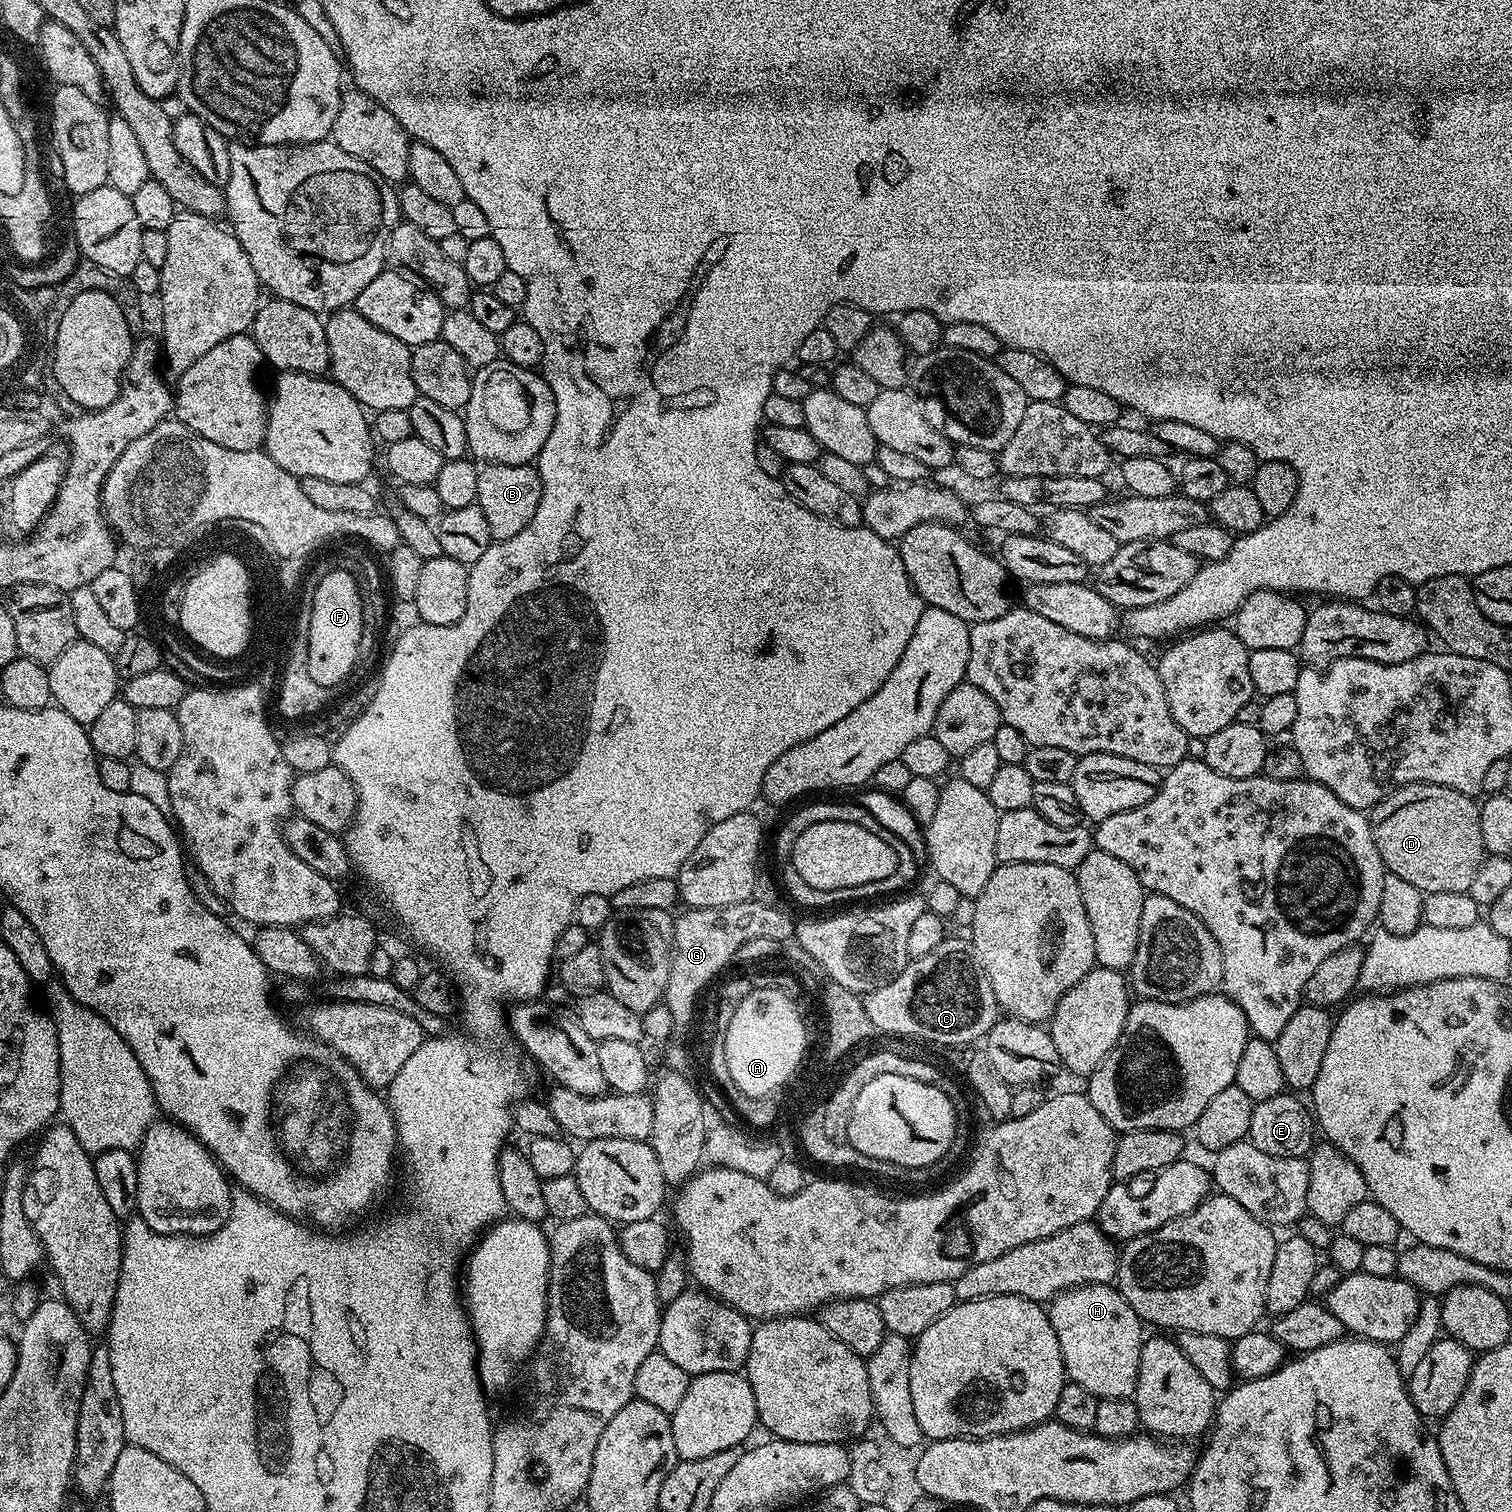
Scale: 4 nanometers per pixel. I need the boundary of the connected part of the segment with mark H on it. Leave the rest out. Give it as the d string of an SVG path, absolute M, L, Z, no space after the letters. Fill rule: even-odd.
M1083 1284L1077 1288L1067 1288L1060 1295L1050 1301L1050 1307L1047 1309L1050 1318L1050 1326L1054 1326L1054 1334L1058 1334L1058 1346L1062 1350L1062 1362L1067 1379L1078 1386L1086 1386L1086 1390L1090 1390L1090 1394L1094 1394L1097 1398L1105 1400L1106 1398L1132 1398L1136 1395L1136 1383L1138 1382L1138 1366L1140 1365L1140 1345L1144 1343L1145 1333L1140 1333L1142 1329L1142 1321L1138 1314L1134 1314L1134 1310L1130 1310L1130 1302L1126 1302L1126 1298L1122 1298L1122 1294L1112 1284Z

